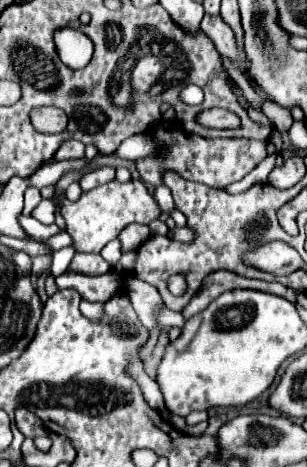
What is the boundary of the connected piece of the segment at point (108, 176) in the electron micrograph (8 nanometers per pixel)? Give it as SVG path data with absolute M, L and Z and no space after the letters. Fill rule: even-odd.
M112 166L96 168L96 170L92 170L92 172L88 172L80 178L80 186L82 186L82 190L92 190L100 184L106 184L106 182L114 180L114 176L116 176L116 170Z

